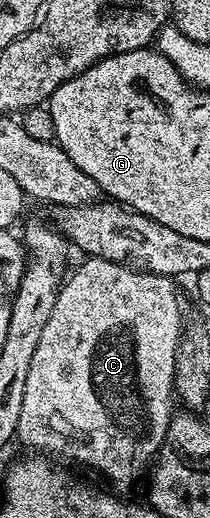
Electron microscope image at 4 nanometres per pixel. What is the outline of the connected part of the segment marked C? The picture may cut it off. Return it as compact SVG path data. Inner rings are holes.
M86 256L83 261L85 262L74 273L72 270L64 278L61 290L58 291L55 299L55 308L51 310L47 323L43 323L43 335L39 335L35 355L31 355L31 367L27 370L27 383L23 386L23 409L19 411L16 440L22 441L29 449L38 449L41 452L38 454L48 455L53 459L66 457L67 460L74 461L77 465L86 465L87 468L102 473L113 485L129 485L141 472L142 476L150 468L151 462L161 452L169 424L173 422L175 416L173 380L175 379L177 348L183 332L181 297L177 294L176 285L178 282L172 277L146 272L129 263L121 264L93 256Z

